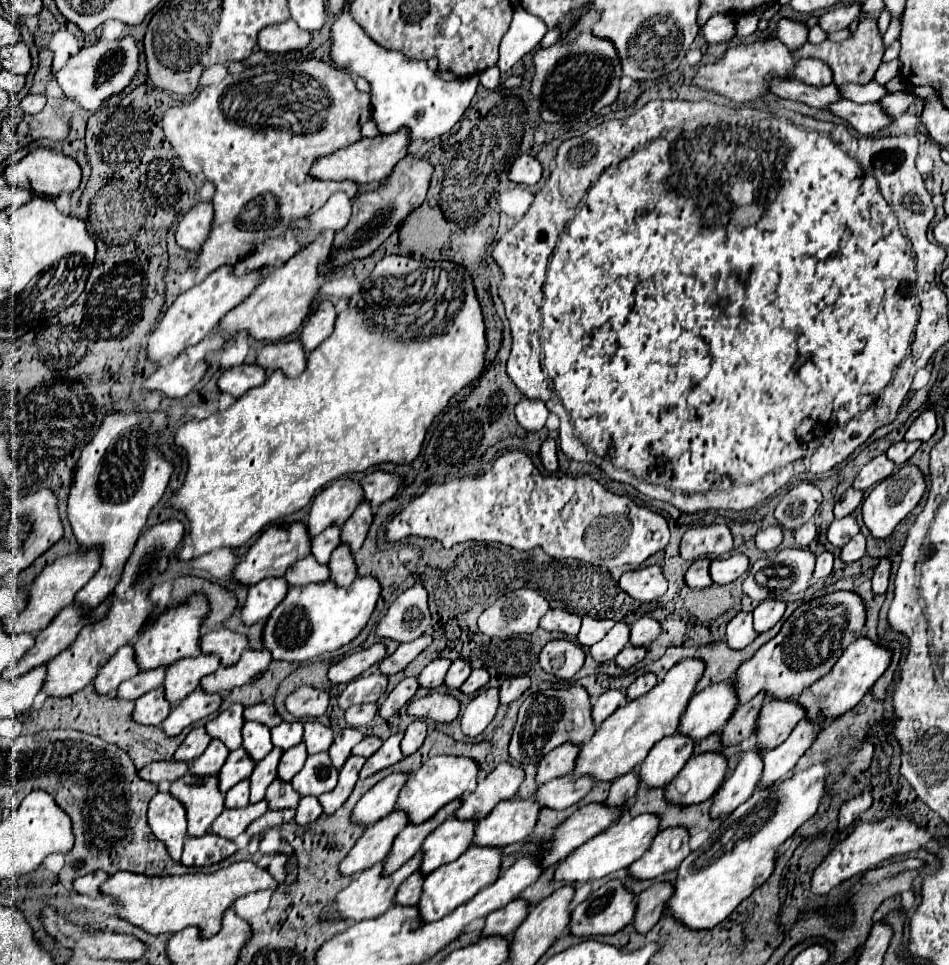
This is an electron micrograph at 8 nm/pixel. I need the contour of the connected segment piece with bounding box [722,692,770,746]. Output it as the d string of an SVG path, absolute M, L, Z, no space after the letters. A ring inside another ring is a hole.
M760 692L750 702L746 702L744 706L740 704L736 708L736 712L732 714L732 718L728 720L728 724L722 730L722 742L724 742L724 746L740 744L742 740L746 740L748 736L754 734L754 724L758 724L758 708L762 708L762 704L768 698L770 696L766 692Z

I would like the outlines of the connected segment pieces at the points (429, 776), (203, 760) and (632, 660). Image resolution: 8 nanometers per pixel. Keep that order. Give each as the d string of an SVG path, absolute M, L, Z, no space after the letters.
M434 756L422 764L422 768L410 776L406 786L402 788L398 796L396 808L406 810L410 816L410 822L420 824L428 818L432 818L444 804L452 802L454 798L460 798L464 792L472 792L478 782L480 768L474 764L474 760L464 756Z
M212 740L210 746L204 750L204 754L194 760L192 774L196 774L196 776L218 774L220 768L222 768L222 764L226 762L228 754L230 754L230 750L222 744L222 740Z
M626 644L624 650L616 656L616 664L622 666L622 668L632 668L644 656L646 656L646 648L634 648L632 644Z

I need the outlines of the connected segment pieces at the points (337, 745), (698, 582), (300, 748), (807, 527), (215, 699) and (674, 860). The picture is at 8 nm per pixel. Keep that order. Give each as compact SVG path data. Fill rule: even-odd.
M348 726L348 728L340 730L338 736L334 738L330 750L328 750L328 754L330 754L330 758L332 758L332 764L334 764L336 768L342 768L344 760L350 756L352 748L354 748L362 738L364 738L364 734L362 734L362 730L358 730L358 728L350 728L350 726Z
M700 558L696 560L688 572L686 572L686 584L692 586L692 588L706 588L712 584L712 578L710 578L710 558Z
M298 744L290 750L286 750L284 756L280 758L280 764L278 764L278 778L280 780L290 780L296 772L302 770L306 758L308 758L306 744Z
M810 520L796 530L796 546L806 548L814 540L814 536L816 536L816 526L814 526L814 520Z
M198 688L190 696L186 696L178 706L174 706L170 716L162 722L162 728L168 736L176 736L186 726L218 712L220 704L222 704L220 694L208 694L208 692L202 692L202 688Z
M684 826L662 830L648 852L630 866L630 874L636 878L656 878L664 872L678 870L682 860L690 856L690 832Z

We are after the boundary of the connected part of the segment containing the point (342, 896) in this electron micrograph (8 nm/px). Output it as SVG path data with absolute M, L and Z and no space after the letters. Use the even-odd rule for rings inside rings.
M418 852L416 856L412 856L402 868L398 868L398 872L392 872L390 876L382 876L382 862L380 864L374 864L372 868L364 870L360 874L360 878L356 876L348 888L344 888L338 896L336 896L336 904L326 908L322 918L328 918L330 912L338 912L340 918L348 918L348 920L354 920L354 922L360 922L360 920L368 920L368 918L378 918L382 916L382 912L386 912L392 904L394 904L394 896L396 896L396 890L398 890L398 884L402 884L402 880L406 880L414 870L418 870L418 864L422 862L422 852Z

